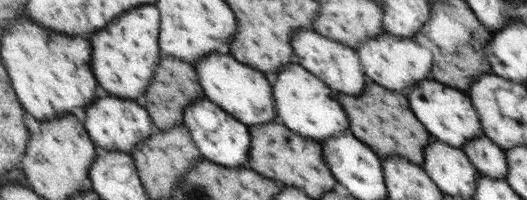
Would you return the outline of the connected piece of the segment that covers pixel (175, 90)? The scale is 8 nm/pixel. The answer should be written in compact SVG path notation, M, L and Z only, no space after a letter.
M162 57L148 91L137 101L148 109L156 130L168 130L175 128L176 125L183 125L187 107L195 100L205 98L205 95L195 64L175 59L175 57Z

